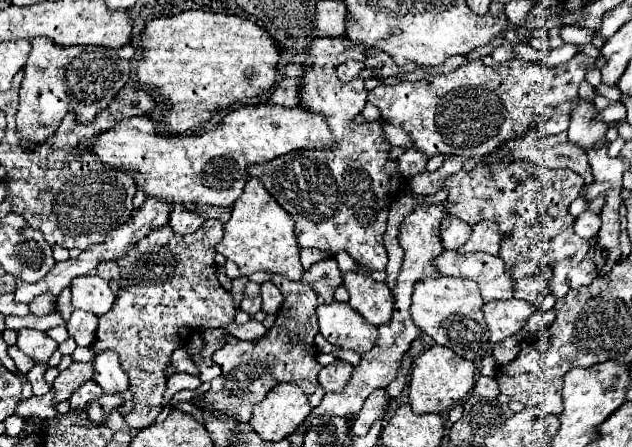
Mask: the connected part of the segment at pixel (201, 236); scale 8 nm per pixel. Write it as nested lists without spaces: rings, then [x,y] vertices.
[[[208,219],[200,231],[194,231],[190,235],[176,235],[170,225],[156,227],[150,231],[144,239],[140,239],[124,257],[118,259],[120,267],[120,291],[114,301],[112,311],[100,317],[98,329],[96,329],[96,341],[92,343],[92,351],[98,355],[106,349],[112,349],[120,355],[122,369],[126,371],[130,379],[130,391],[134,393],[134,411],[126,415],[126,423],[132,431],[148,427],[152,421],[156,421],[160,413],[162,393],[166,389],[166,377],[164,367],[170,363],[172,351],[186,345],[190,337],[200,327],[222,327],[226,323],[234,321],[234,301],[230,291],[222,289],[216,277],[216,263],[214,263],[214,247],[220,243],[224,233],[220,219]]]

